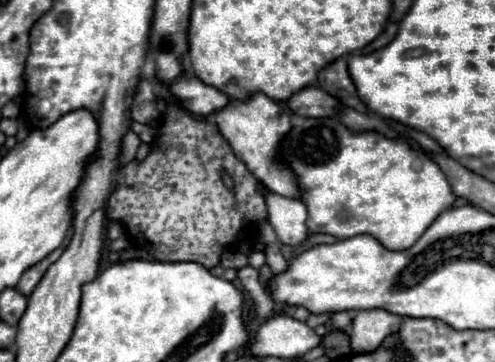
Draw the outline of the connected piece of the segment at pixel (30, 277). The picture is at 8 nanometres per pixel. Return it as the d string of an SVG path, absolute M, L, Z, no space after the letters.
M60 246L58 250L54 250L50 256L46 256L42 262L38 262L36 266L32 266L32 268L28 268L24 274L22 274L22 278L20 278L20 282L18 282L18 290L24 294L24 296L30 296L32 294L32 290L36 288L36 284L40 282L40 278L44 276L44 272L48 270L48 266L52 264L52 262L56 262L58 260L58 256L62 254L62 250L64 250L64 246Z

